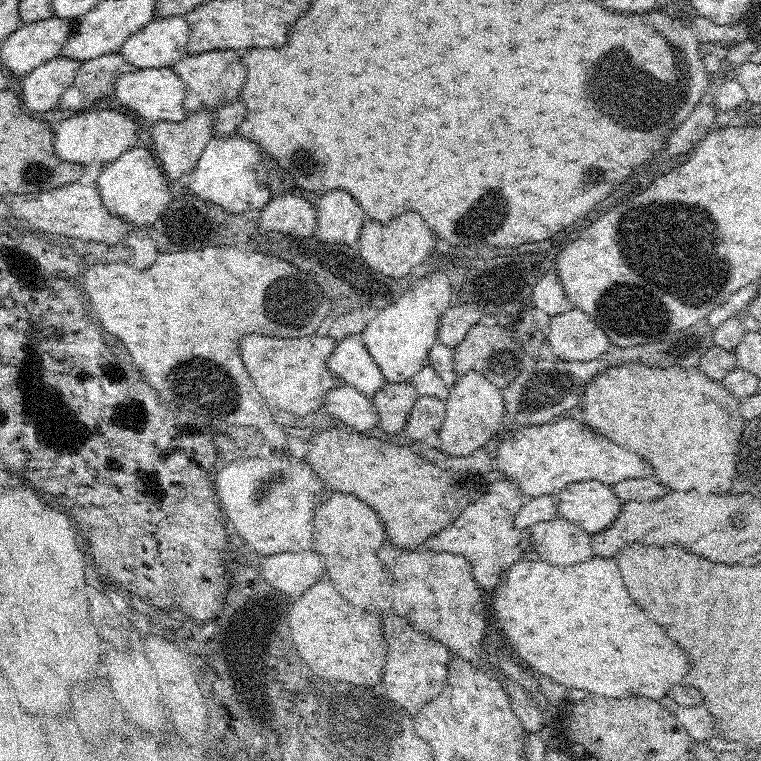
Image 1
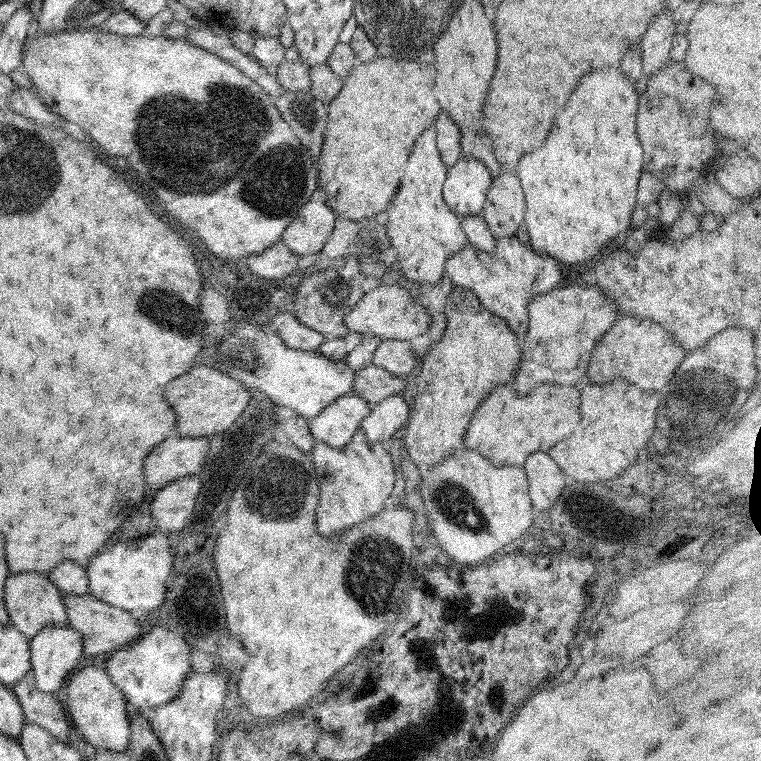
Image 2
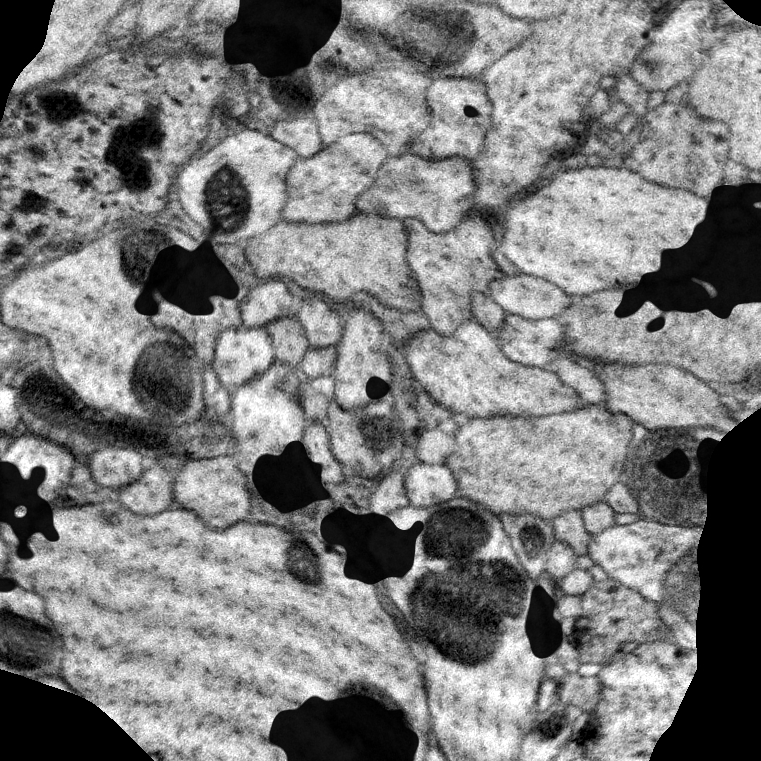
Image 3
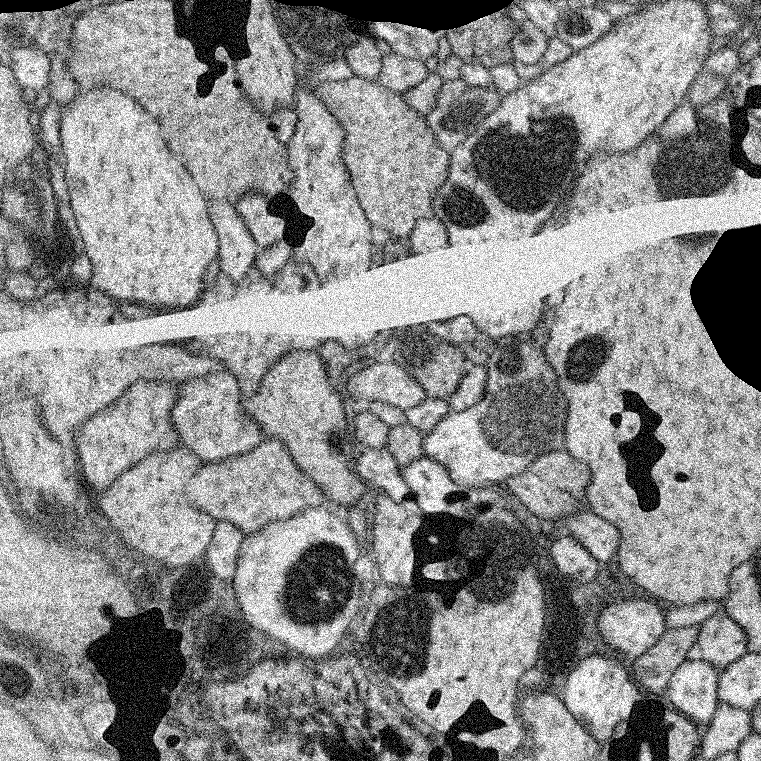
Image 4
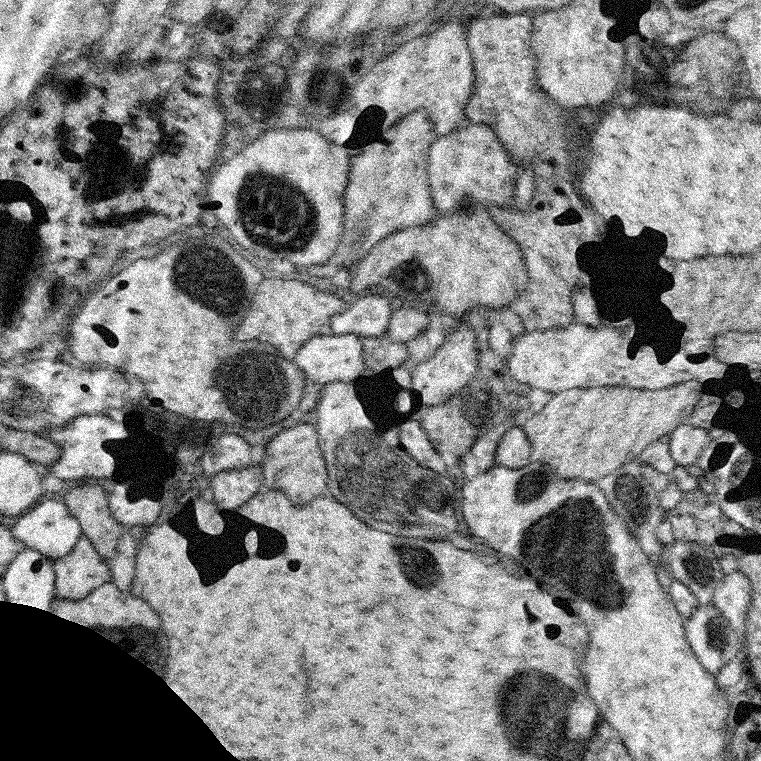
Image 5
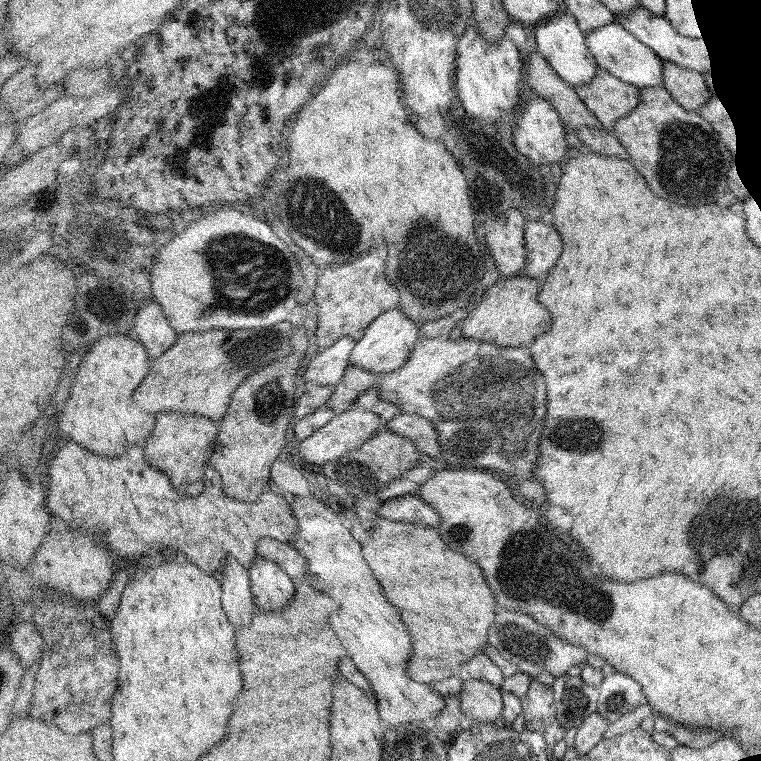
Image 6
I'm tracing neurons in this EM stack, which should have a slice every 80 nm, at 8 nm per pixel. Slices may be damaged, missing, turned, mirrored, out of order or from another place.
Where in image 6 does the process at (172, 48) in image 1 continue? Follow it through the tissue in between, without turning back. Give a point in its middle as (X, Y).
(618, 50)

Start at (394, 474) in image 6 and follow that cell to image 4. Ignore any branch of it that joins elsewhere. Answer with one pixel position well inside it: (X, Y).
(441, 377)

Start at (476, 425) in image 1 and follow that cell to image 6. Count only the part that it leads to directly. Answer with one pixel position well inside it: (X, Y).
(351, 429)

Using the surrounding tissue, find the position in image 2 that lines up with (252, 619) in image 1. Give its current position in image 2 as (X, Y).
(596, 523)

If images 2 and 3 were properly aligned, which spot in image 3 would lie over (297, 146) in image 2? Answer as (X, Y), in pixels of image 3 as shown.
(496, 528)

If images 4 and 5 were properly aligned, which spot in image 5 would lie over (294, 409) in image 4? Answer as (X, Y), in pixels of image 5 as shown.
(450, 243)

